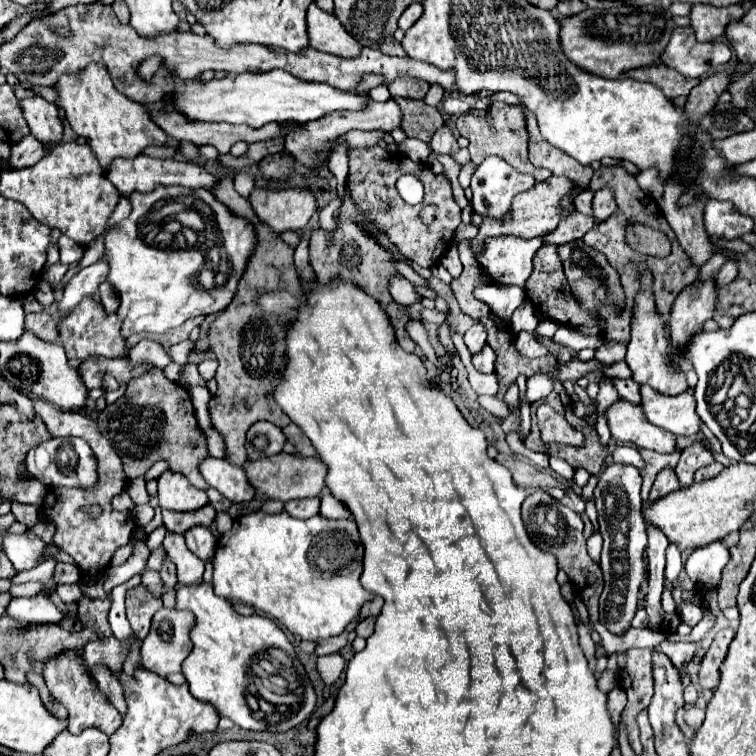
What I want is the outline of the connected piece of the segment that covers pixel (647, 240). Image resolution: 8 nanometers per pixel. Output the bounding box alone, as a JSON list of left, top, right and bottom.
[626,224,670,258]

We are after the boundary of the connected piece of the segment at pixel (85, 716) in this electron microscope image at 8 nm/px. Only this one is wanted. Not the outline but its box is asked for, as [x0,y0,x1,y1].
[44,650,122,734]

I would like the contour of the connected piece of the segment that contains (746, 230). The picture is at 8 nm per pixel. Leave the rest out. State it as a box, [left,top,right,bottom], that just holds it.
[704,200,754,240]

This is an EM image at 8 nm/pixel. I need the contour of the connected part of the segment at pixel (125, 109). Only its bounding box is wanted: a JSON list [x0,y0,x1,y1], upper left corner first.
[56,64,168,172]

